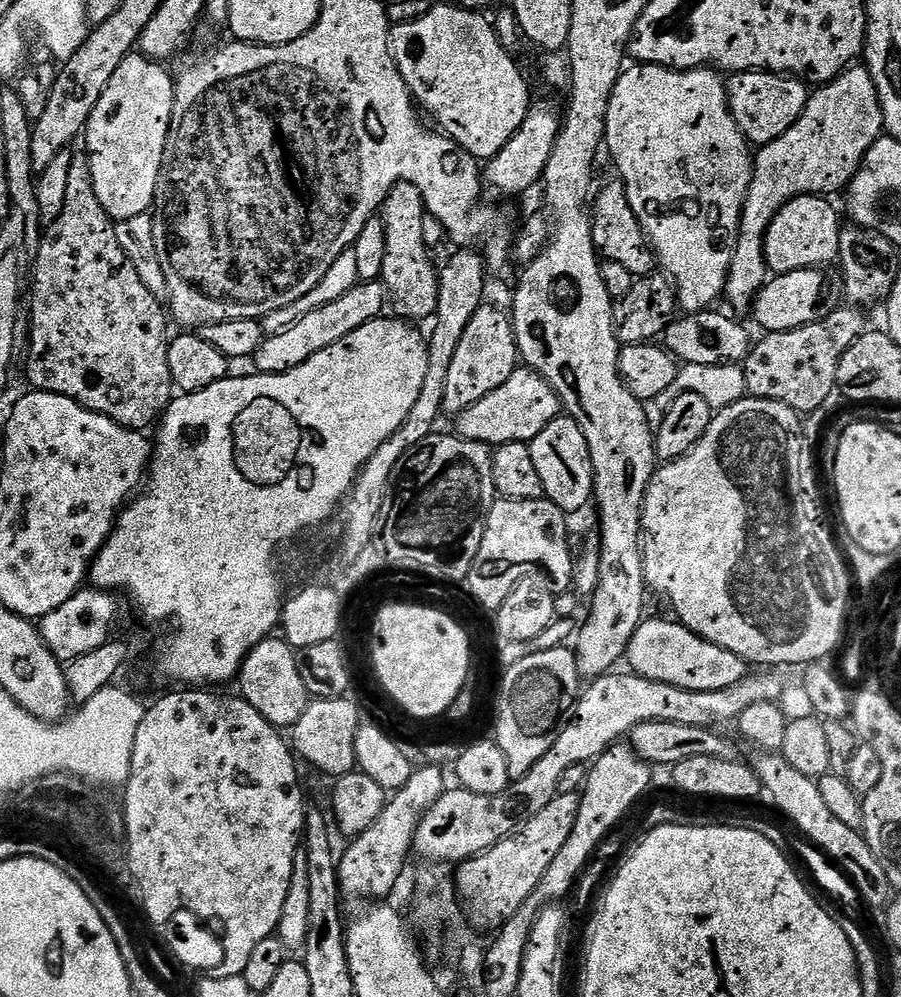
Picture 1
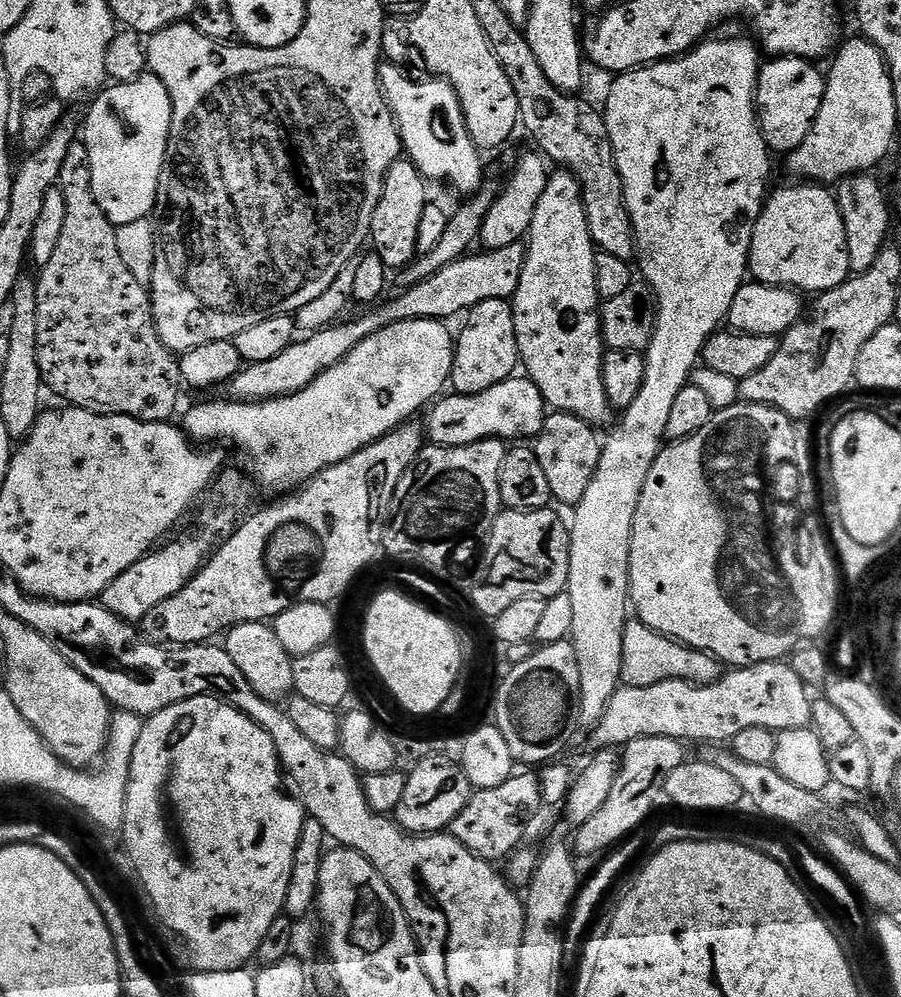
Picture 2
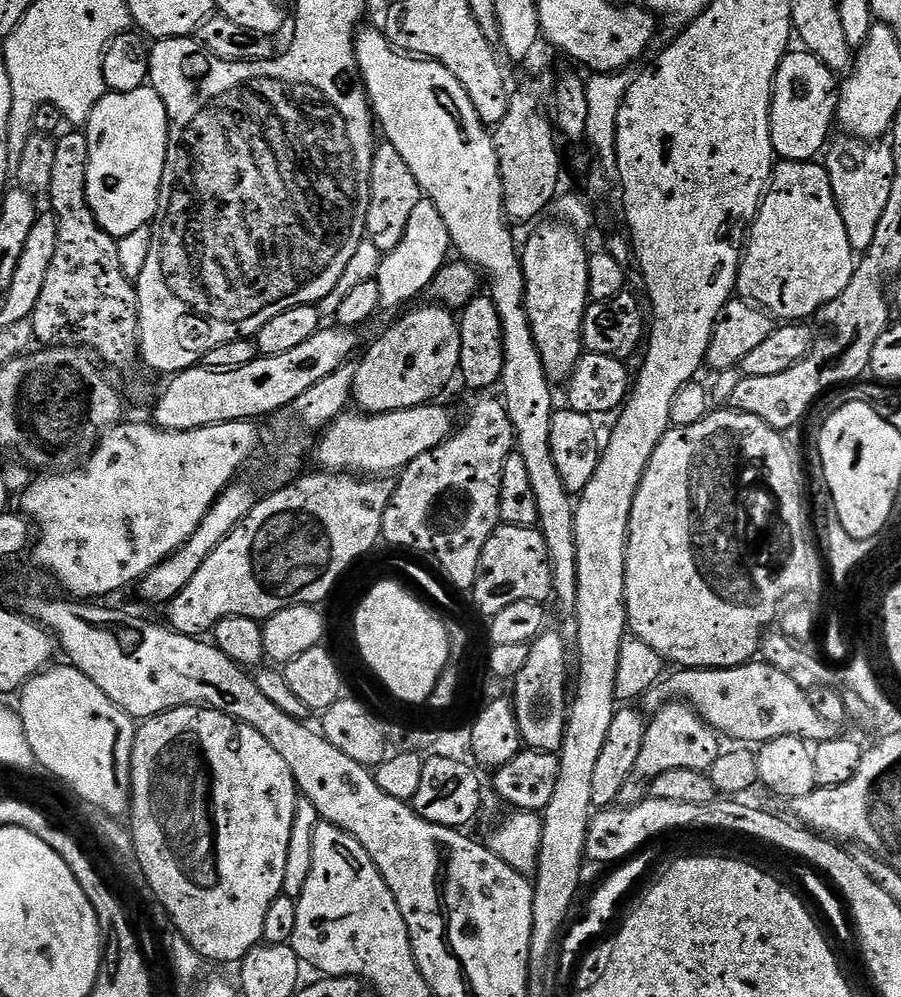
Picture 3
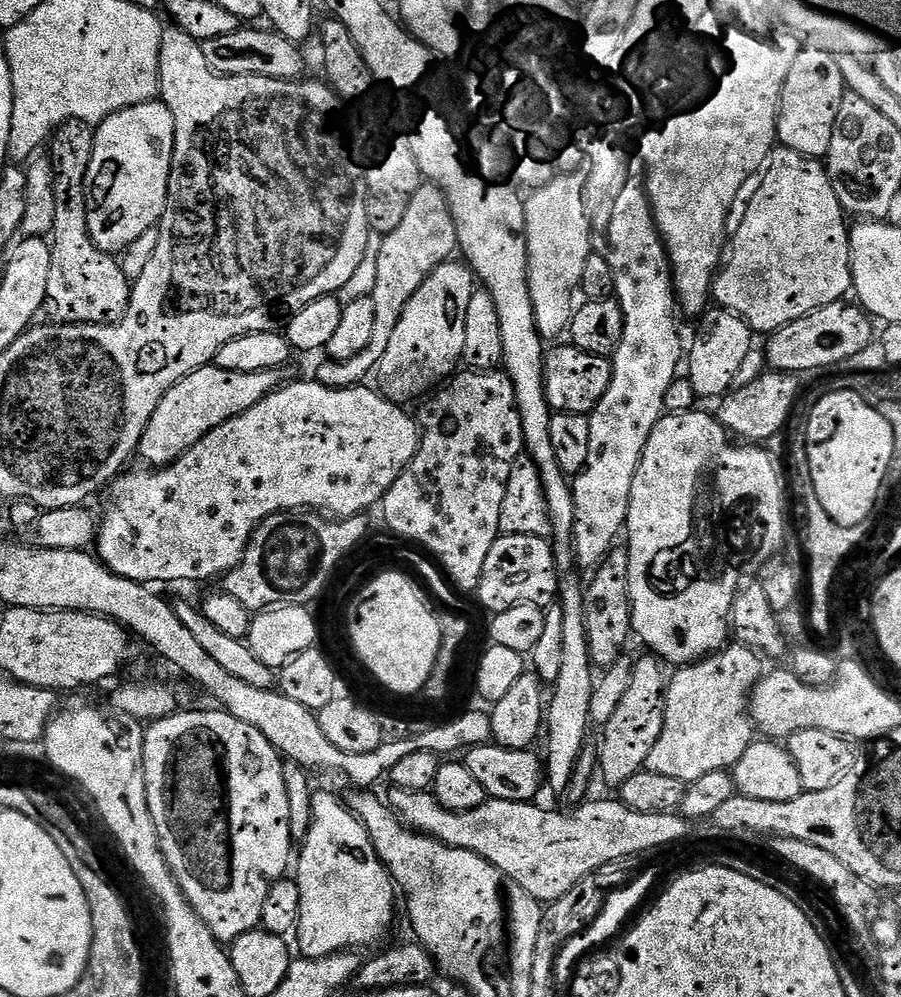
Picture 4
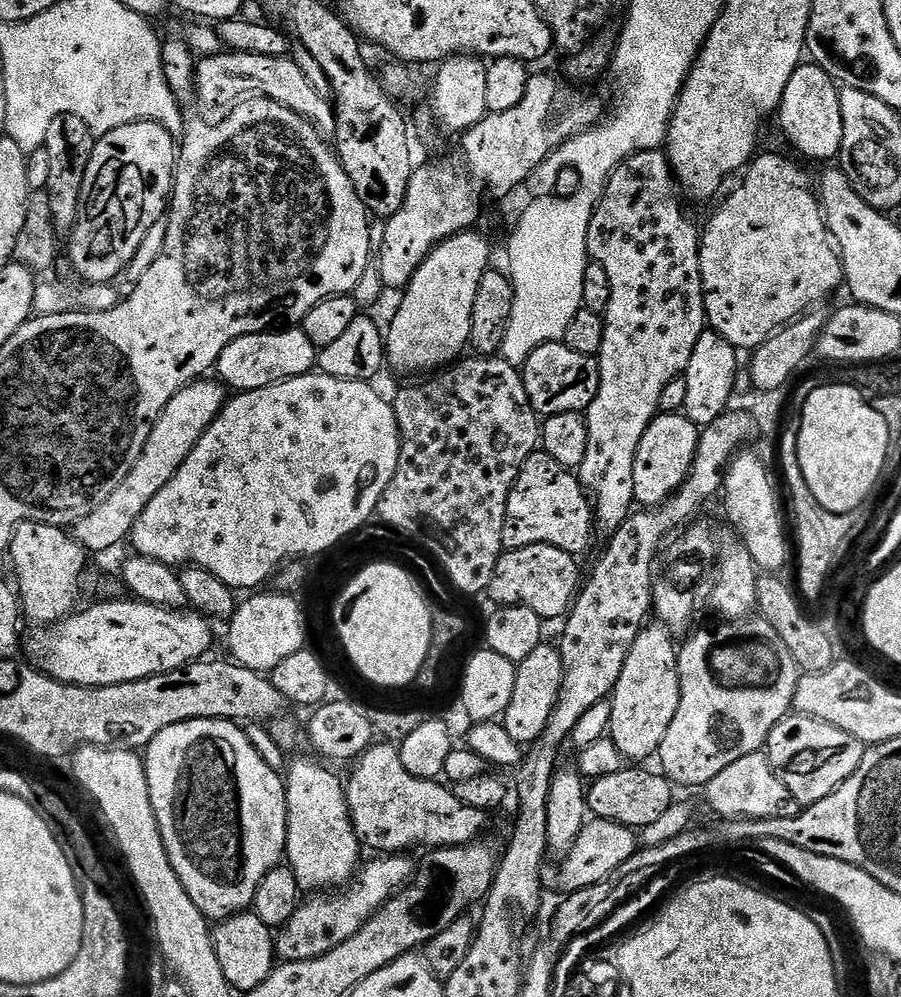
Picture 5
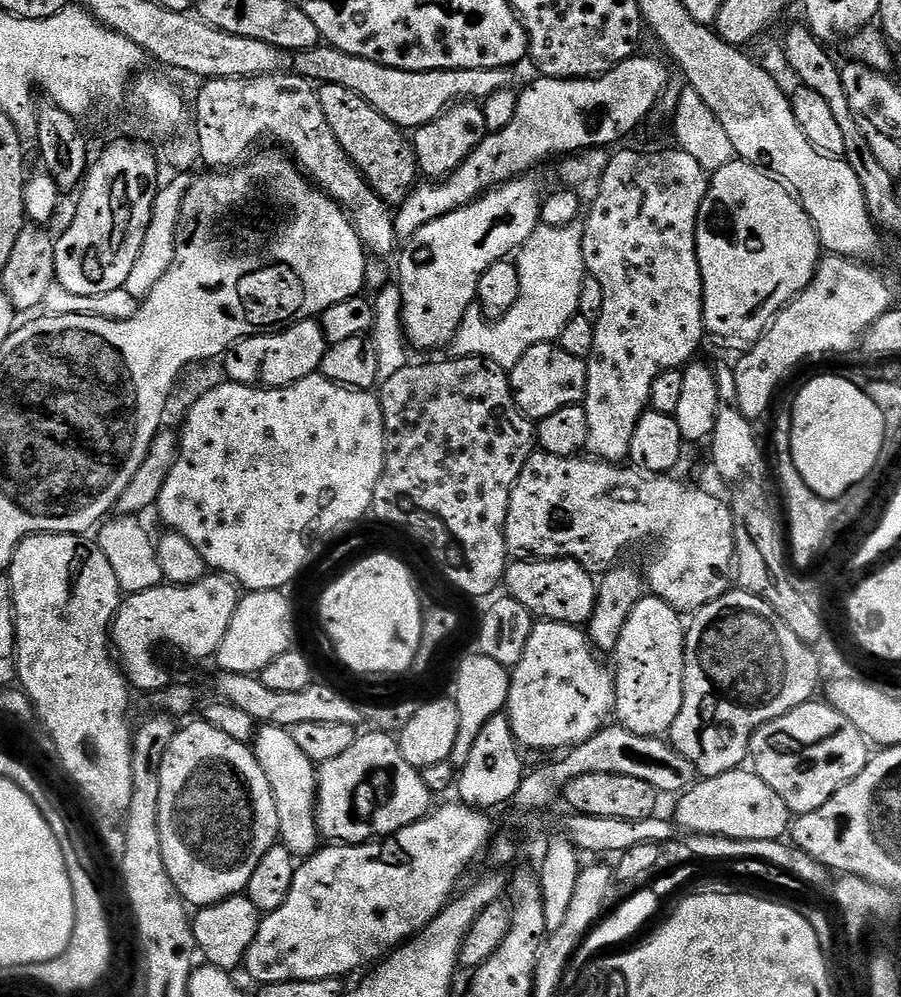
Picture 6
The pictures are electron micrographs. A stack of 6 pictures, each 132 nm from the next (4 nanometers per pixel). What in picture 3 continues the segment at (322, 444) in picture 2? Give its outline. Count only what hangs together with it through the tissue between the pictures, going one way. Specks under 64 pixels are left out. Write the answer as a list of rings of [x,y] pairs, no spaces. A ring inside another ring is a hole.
[[[443,306],[405,311],[393,328],[388,328],[356,364],[352,394],[354,404],[365,414],[397,412],[435,401],[460,370],[460,326],[457,317]]]

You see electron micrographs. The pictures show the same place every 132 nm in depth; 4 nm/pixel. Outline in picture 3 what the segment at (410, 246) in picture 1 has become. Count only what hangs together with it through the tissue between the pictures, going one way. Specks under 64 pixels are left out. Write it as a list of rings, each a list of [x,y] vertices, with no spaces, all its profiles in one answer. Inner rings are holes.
[[[387,142],[376,145],[374,162],[370,170],[370,206],[366,210],[366,226],[364,227],[366,238],[378,246],[381,254],[394,250],[398,242],[402,242],[402,234],[406,234],[406,226],[412,213],[422,199],[422,193],[418,186],[418,178],[406,166],[402,154],[394,150]]]

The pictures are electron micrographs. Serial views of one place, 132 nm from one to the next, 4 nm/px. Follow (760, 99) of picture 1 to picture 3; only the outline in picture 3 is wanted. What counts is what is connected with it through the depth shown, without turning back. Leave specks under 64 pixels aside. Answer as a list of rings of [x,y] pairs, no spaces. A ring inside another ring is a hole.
[[[807,50],[789,51],[780,59],[776,77],[772,83],[772,113],[770,134],[772,151],[781,161],[815,161],[829,143],[832,124],[837,123],[838,76],[830,71],[814,53]]]

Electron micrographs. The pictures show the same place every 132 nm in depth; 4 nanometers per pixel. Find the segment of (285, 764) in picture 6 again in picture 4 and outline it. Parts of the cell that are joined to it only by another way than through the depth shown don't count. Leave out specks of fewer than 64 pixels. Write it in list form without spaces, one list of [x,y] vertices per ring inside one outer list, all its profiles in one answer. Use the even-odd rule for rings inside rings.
[[[313,791],[312,825],[306,838],[299,845],[294,872],[295,868],[294,879],[302,894],[300,921],[296,924],[294,933],[296,944],[300,947],[300,956],[322,958],[329,956],[331,952],[364,950],[367,944],[376,944],[379,940],[387,938],[388,931],[392,928],[392,919],[396,916],[397,889],[392,877],[388,875],[388,869],[378,858],[368,837],[368,831],[347,803],[339,800],[334,793]]]

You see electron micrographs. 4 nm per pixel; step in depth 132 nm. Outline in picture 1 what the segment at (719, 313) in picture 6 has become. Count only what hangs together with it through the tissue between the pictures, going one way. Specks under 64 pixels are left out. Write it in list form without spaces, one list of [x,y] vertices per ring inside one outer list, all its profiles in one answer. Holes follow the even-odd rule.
[[[799,196],[772,219],[764,239],[764,257],[769,273],[824,268],[839,257],[842,221],[832,202],[823,196]]]

